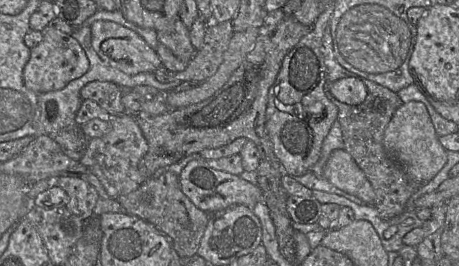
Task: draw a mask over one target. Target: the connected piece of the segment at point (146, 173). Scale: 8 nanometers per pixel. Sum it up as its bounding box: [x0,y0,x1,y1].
[133,16,311,179]

